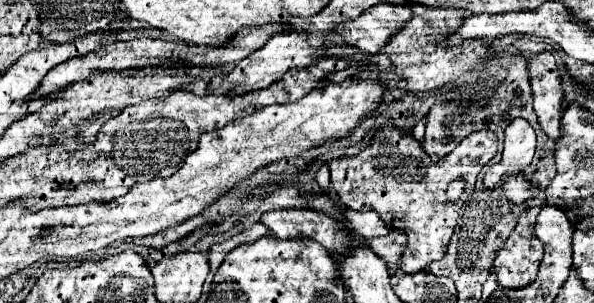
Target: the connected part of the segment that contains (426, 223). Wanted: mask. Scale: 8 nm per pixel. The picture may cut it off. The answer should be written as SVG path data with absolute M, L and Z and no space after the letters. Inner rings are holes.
M388 121L388 125L376 133L370 147L360 155L350 159L334 159L330 163L332 189L344 207L354 211L376 209L380 219L390 229L406 233L406 247L400 269L404 273L418 273L426 269L428 263L440 259L446 253L460 207L464 205L464 199L473 194L480 169L490 163L494 155L496 135L490 131L476 131L458 143L458 147L448 157L434 163L426 155L424 147L412 137L412 133L404 133ZM454 179L464 179L466 187L464 195L450 203L446 189Z

